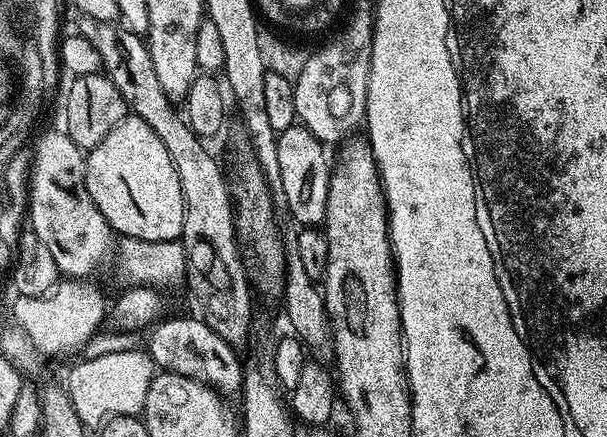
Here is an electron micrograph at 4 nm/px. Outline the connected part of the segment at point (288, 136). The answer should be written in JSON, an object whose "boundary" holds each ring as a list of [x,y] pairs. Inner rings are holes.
{"boundary":[[[296,124],[278,131],[277,161],[281,167],[281,180],[285,187],[285,210],[296,218],[303,228],[315,228],[323,221],[327,212],[329,196],[329,180],[331,179],[332,163],[327,162],[325,144],[313,132],[302,124]]]}

